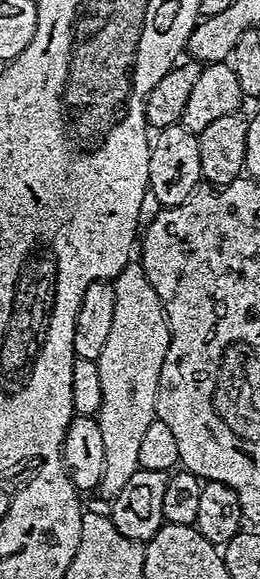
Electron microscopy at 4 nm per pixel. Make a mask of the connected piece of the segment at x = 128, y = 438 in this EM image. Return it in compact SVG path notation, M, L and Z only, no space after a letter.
M127 263L113 283L113 327L109 329L109 338L97 361L101 380L101 406L97 419L101 426L101 439L107 445L134 446L141 442L145 429L157 418L157 382L161 378L165 350L169 350L171 328L157 290L153 290L142 263Z

